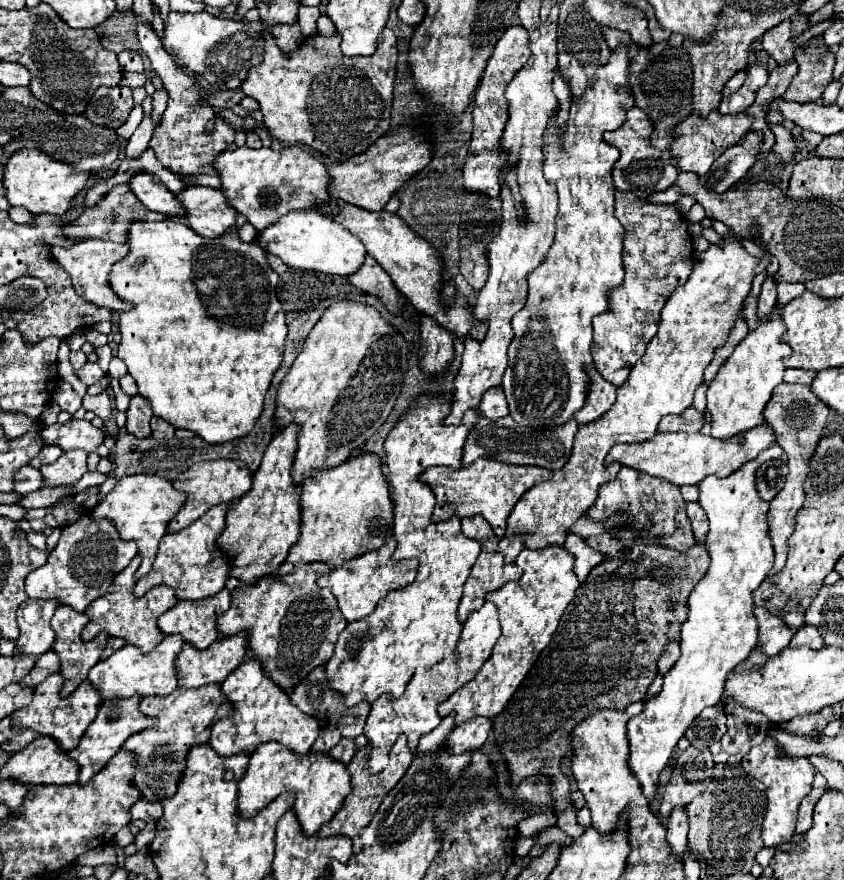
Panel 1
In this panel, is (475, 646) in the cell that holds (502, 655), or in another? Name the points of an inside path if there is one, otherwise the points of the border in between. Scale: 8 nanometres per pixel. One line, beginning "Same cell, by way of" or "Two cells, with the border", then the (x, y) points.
Two cells, with the border (451, 695), (457, 689), (463, 688), (477, 675), (485, 661), (491, 656), (495, 643), (499, 640), (499, 612), (497, 606), (492, 601), (486, 600)

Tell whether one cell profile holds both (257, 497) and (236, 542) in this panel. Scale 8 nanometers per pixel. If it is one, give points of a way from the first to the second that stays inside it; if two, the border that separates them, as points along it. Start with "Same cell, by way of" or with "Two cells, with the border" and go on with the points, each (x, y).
Same cell, by way of (248, 517)

